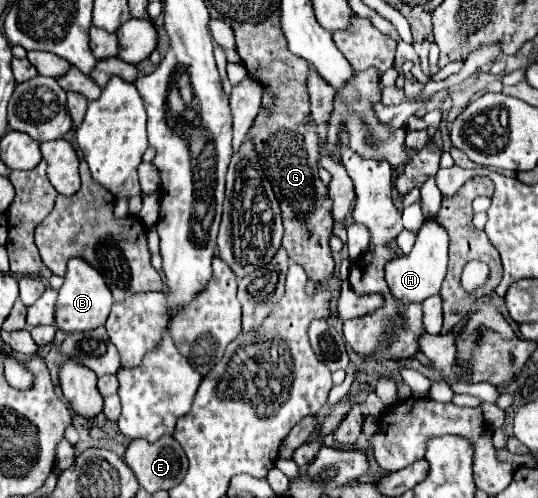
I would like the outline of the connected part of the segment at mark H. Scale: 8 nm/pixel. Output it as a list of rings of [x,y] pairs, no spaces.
[[[426,219],[416,237],[416,245],[410,253],[410,259],[406,259],[406,255],[398,255],[384,267],[384,277],[394,299],[406,305],[422,303],[424,299],[440,293],[446,275],[446,263],[448,263],[448,233],[434,219]]]

